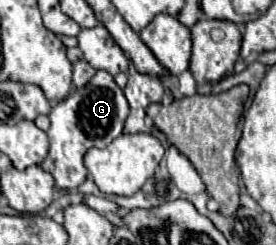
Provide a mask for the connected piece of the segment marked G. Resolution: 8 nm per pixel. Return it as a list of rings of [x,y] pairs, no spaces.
[[[97,71],[97,75],[89,81],[89,85],[75,89],[65,101],[53,105],[49,113],[51,127],[47,131],[51,141],[47,161],[51,163],[49,173],[55,179],[55,187],[77,189],[87,179],[83,155],[91,147],[105,147],[115,137],[119,137],[123,133],[127,113],[129,113],[127,99],[119,89],[119,85],[113,81],[113,75],[107,71]]]

